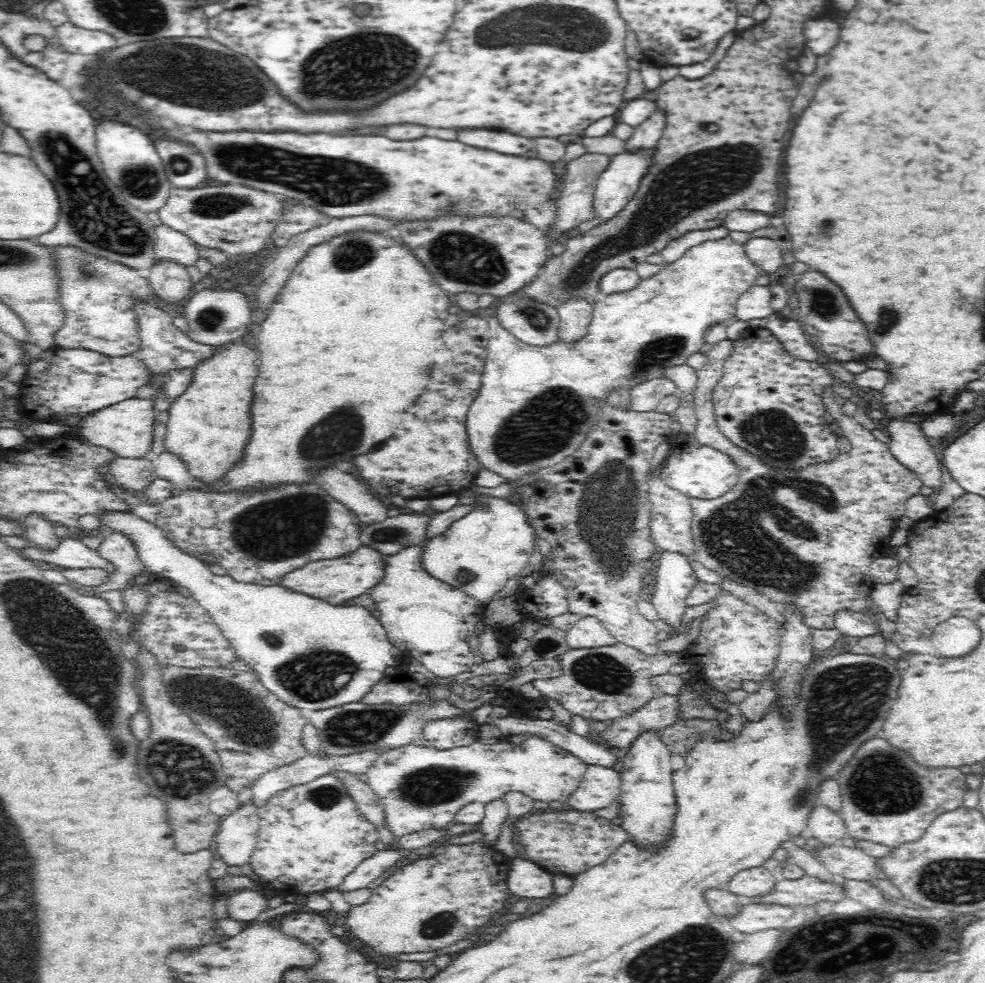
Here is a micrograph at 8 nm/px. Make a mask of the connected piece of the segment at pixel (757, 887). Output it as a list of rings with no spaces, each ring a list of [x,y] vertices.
[[[758,865],[734,871],[724,887],[737,895],[748,896],[766,892],[773,882],[770,870]]]

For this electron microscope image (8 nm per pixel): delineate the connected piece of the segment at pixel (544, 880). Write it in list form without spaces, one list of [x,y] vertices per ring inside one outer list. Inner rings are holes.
[[[511,858],[505,874],[505,890],[520,898],[544,898],[552,890],[553,875],[524,858]]]

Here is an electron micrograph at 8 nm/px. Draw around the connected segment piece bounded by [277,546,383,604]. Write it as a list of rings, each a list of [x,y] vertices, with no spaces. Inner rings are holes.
[[[360,546],[350,556],[307,562],[300,568],[285,572],[277,580],[277,585],[292,592],[311,596],[326,604],[340,604],[340,602],[344,602],[348,598],[354,598],[358,594],[365,594],[365,590],[378,582],[378,579],[382,576],[382,567],[381,554],[365,546]]]

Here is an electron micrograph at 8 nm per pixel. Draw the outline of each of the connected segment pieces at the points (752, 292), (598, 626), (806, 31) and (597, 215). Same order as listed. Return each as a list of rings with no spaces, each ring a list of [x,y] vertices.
[[[754,285],[738,297],[734,319],[746,320],[753,324],[764,322],[773,314],[770,308],[769,285]]]
[[[590,616],[581,617],[572,624],[572,628],[565,630],[564,640],[569,650],[612,646],[617,643],[604,624]]]
[[[810,19],[802,29],[804,49],[814,56],[825,57],[830,48],[838,42],[840,25],[832,20]]]
[[[650,152],[614,155],[609,165],[598,175],[592,200],[592,219],[600,225],[621,212],[636,192],[640,177],[645,172]]]

